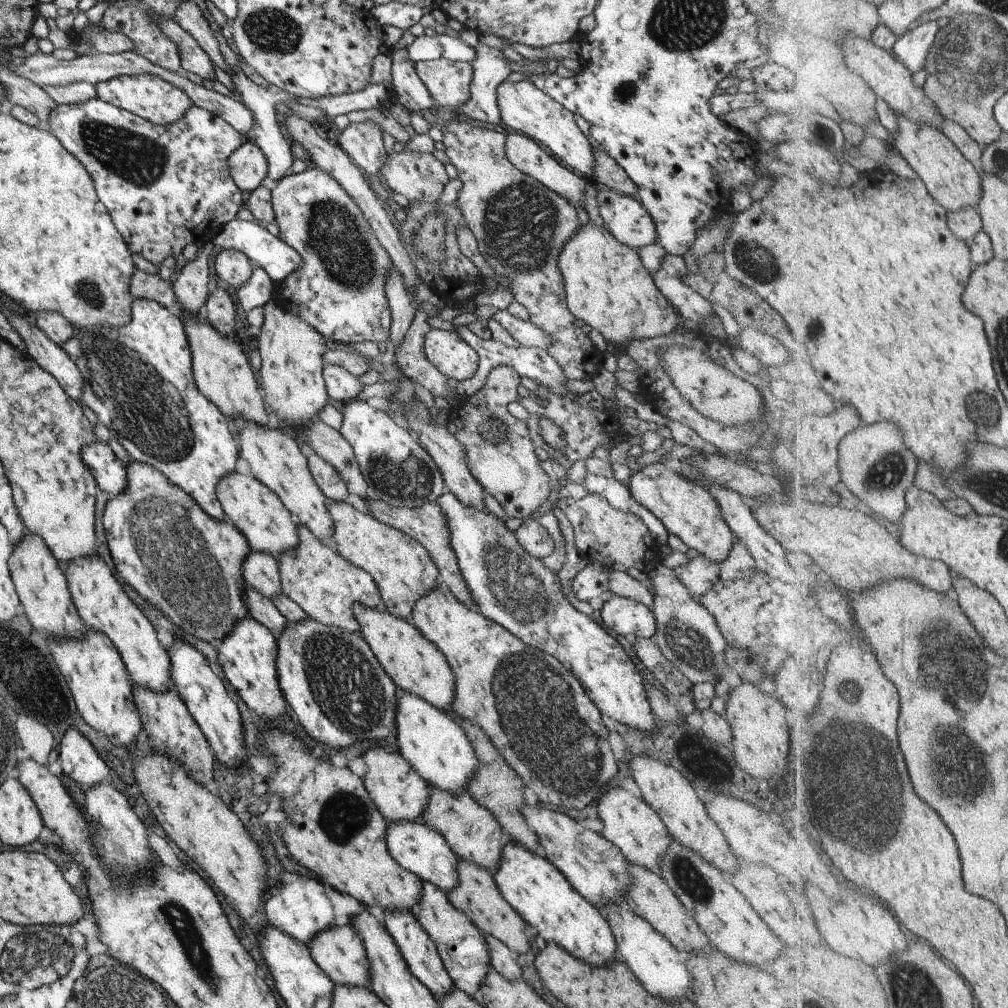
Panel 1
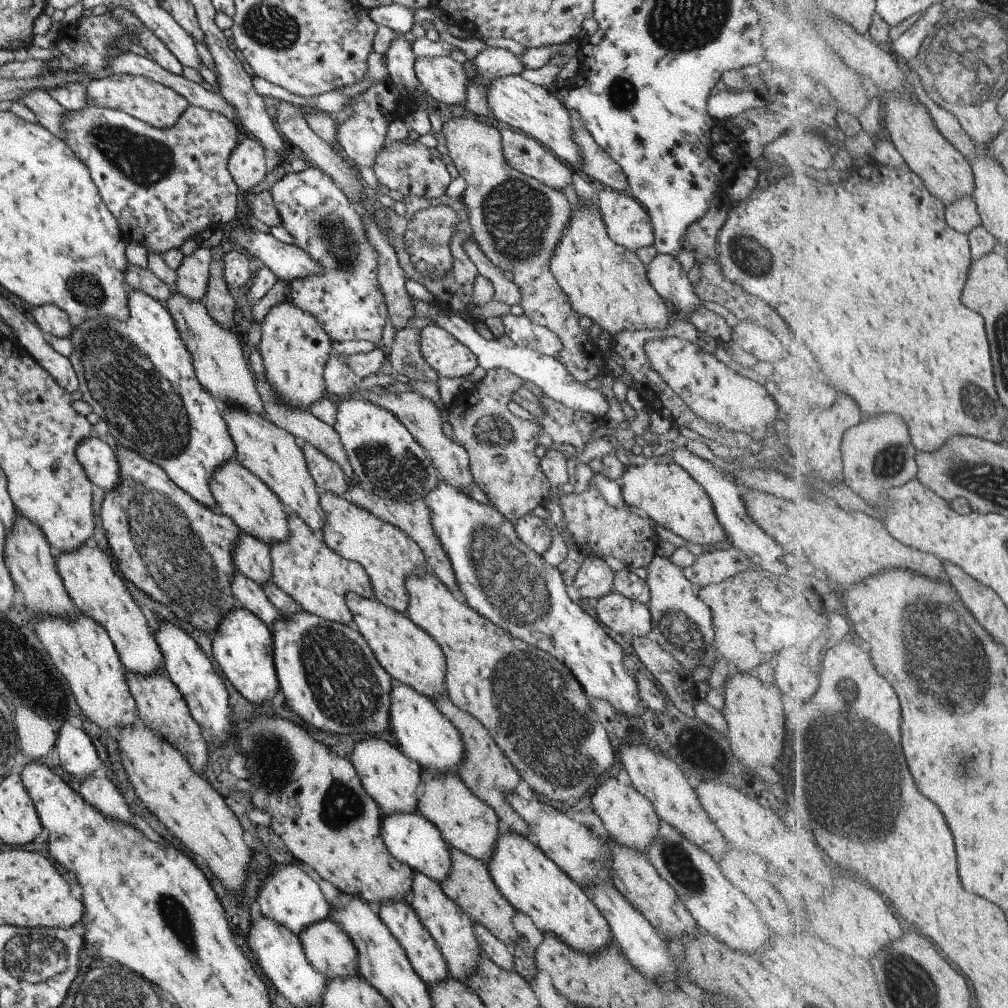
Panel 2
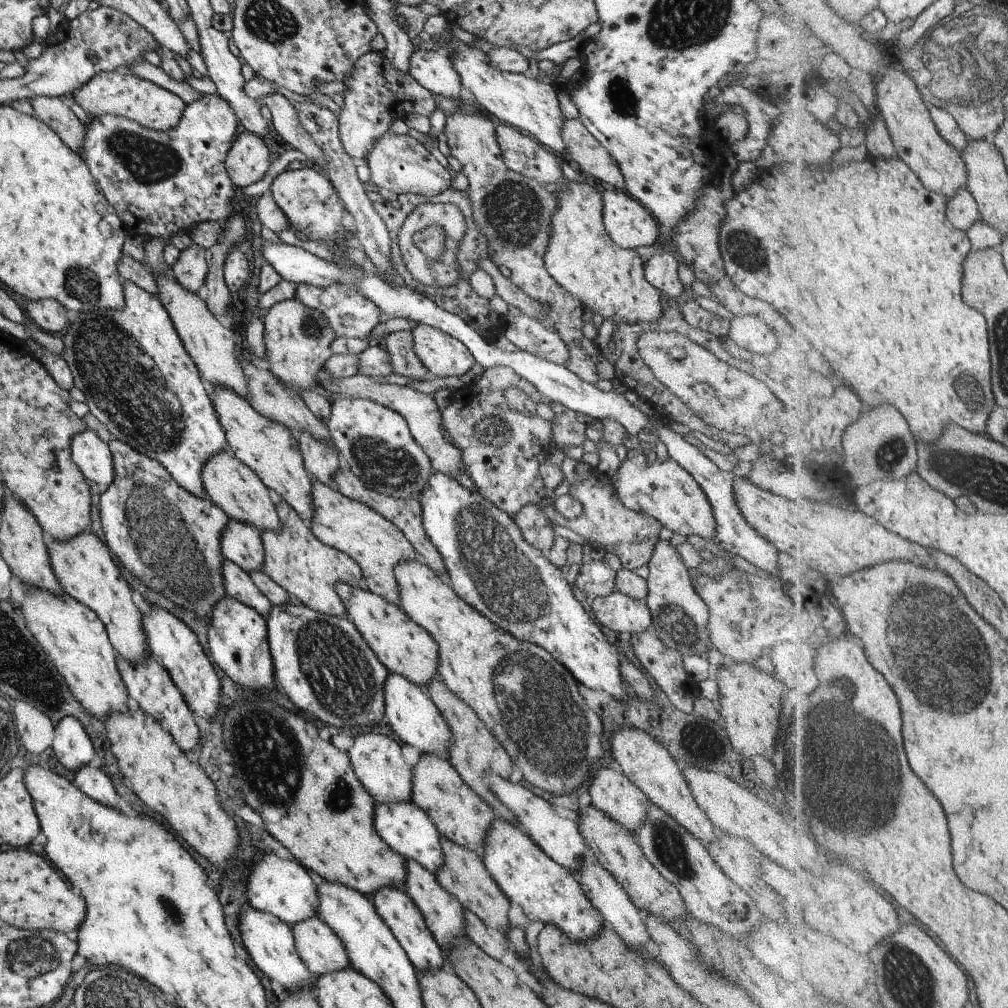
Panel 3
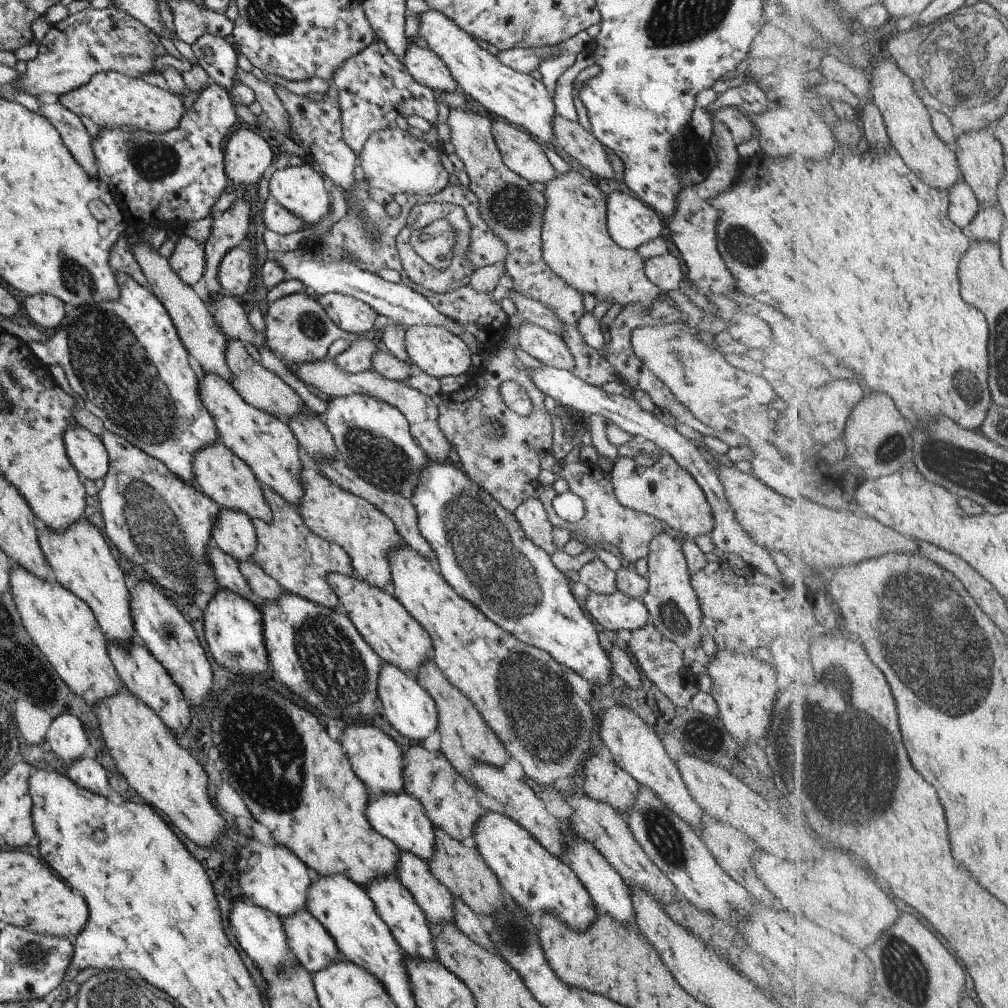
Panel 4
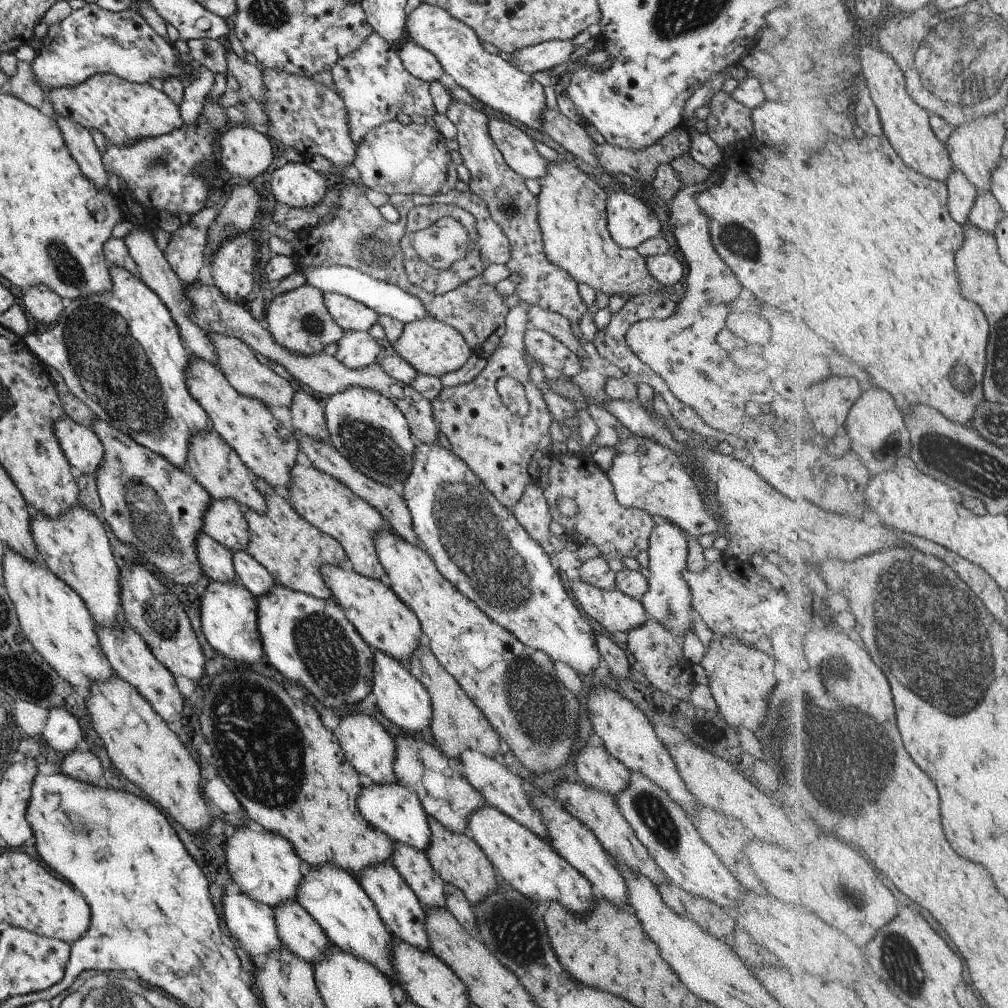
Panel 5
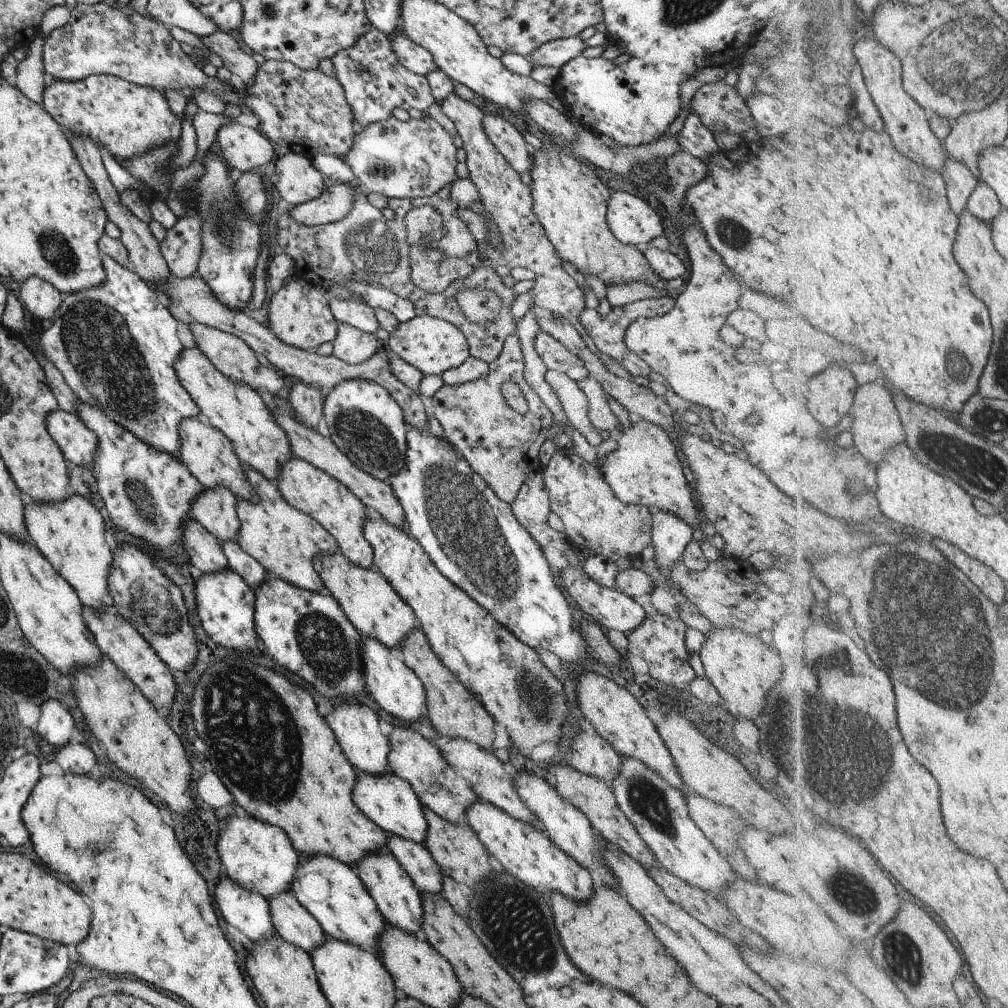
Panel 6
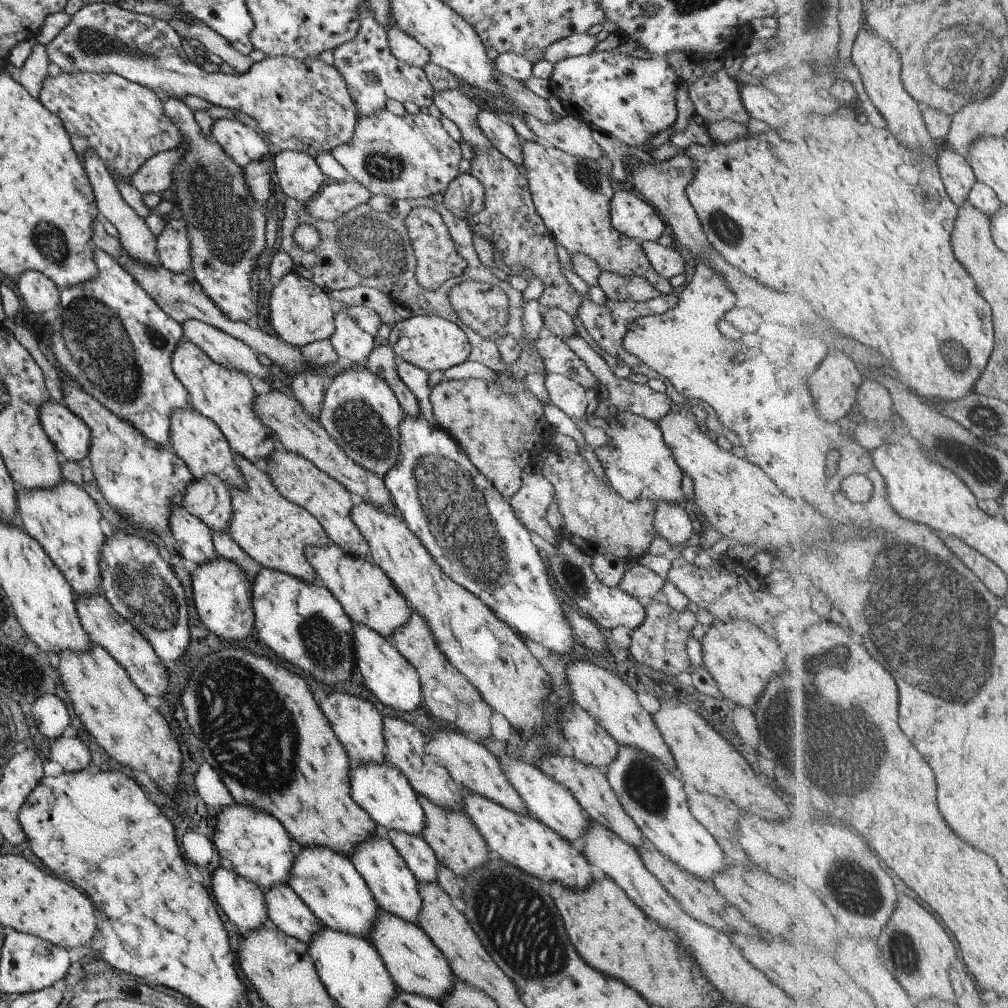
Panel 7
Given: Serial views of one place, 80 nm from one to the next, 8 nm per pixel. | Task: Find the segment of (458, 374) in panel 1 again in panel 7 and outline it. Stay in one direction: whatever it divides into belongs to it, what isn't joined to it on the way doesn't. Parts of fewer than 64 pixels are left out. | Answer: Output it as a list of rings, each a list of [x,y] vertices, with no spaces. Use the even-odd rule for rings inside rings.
[[[413,315],[396,320],[386,341],[394,354],[404,361],[431,373],[434,370],[447,370],[468,360],[470,344],[457,325],[435,315]]]

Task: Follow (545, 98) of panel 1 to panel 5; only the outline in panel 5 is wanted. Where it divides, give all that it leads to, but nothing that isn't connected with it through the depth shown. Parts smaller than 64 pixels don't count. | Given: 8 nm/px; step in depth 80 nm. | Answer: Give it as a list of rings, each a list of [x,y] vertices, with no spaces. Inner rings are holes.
[[[419,3],[406,14],[404,30],[407,39],[433,54],[445,74],[449,74],[471,96],[515,122],[541,130],[540,116],[545,108],[543,87],[529,74],[522,73],[498,55],[487,53],[477,35],[466,24],[442,8]]]

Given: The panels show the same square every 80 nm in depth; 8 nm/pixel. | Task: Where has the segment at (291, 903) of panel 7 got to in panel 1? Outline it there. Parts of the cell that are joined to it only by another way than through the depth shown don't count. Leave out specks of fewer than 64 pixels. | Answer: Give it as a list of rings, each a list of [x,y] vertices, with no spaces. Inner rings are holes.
[[[343,921],[340,926],[333,925],[325,928],[324,931],[319,931],[306,947],[311,960],[321,969],[321,972],[329,977],[334,985],[367,986],[368,961],[365,949],[360,936],[355,934],[347,921]]]

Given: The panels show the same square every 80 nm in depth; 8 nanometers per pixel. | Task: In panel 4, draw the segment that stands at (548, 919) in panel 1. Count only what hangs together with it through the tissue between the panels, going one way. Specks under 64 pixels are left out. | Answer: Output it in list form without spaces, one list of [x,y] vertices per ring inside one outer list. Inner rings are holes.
[[[487,811],[475,822],[474,839],[485,866],[493,872],[500,888],[504,890],[517,906],[532,914],[542,911],[553,914],[559,922],[563,922],[573,932],[587,930],[597,913],[593,902],[577,876],[571,872],[563,859],[551,856],[545,848],[538,844],[520,825],[499,814]]]

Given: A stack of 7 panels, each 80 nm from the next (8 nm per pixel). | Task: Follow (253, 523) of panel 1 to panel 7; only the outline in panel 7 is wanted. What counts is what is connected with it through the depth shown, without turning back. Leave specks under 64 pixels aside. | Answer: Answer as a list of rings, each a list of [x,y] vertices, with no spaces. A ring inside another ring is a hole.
[[[189,406],[171,411],[168,421],[169,448],[186,464],[193,478],[200,479],[209,473],[213,473],[226,486],[235,487],[242,491],[246,489],[242,474],[234,463],[233,452],[225,437],[211,419],[205,418]]]

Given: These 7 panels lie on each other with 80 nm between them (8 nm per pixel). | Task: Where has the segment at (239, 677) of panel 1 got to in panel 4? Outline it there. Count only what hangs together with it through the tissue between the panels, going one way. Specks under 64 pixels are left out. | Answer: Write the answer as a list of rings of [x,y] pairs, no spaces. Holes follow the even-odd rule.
[[[218,587],[207,602],[202,616],[205,642],[219,666],[243,676],[261,674],[267,668],[269,662],[262,640],[260,610],[250,600],[229,589]]]

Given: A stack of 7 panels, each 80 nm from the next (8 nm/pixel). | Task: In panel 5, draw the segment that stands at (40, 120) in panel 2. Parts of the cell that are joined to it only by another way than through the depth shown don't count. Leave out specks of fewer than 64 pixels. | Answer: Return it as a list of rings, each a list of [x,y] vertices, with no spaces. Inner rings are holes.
[[[54,116],[57,126],[59,127],[63,142],[71,155],[71,158],[77,163],[79,166],[79,170],[84,177],[87,177],[89,181],[91,181],[95,188],[101,189],[102,191],[107,188],[108,190],[108,182],[107,182],[107,172],[104,169],[103,163],[100,159],[99,151],[95,146],[94,140],[91,137],[91,134],[86,128],[80,127],[76,124],[76,122],[70,121],[65,117],[57,117]]]

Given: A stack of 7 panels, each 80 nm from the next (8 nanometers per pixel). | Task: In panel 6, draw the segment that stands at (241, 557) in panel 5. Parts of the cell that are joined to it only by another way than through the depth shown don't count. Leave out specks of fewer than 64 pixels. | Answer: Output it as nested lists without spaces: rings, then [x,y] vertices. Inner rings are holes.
[[[233,541],[219,542],[220,551],[227,561],[227,568],[236,572],[251,588],[265,579],[265,569],[254,558],[251,558],[241,547]]]

